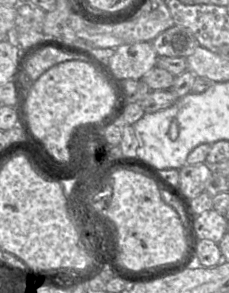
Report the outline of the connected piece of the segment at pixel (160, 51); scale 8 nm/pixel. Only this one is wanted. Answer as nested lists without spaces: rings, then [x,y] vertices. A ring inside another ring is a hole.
[[[174,25],[160,33],[152,45],[158,57],[187,58],[199,44],[190,31]]]

